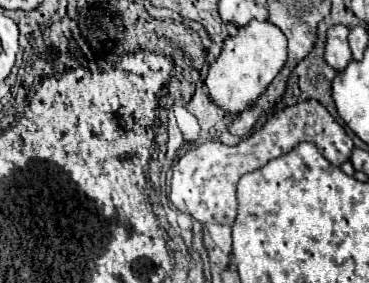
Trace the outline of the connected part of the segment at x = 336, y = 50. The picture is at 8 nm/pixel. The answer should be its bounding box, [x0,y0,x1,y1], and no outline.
[325,26,351,72]

